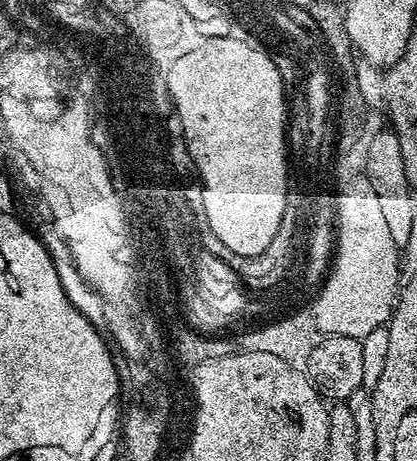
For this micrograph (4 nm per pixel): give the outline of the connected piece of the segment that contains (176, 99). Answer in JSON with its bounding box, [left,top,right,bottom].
[167,37,287,255]

